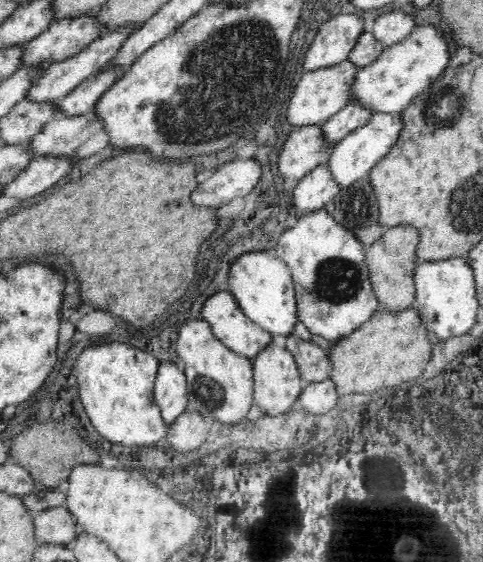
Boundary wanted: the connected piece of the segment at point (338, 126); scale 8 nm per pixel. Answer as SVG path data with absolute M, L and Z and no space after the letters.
M352 97L344 108L341 108L325 122L323 135L327 140L339 143L347 134L364 126L374 113L376 112L371 106L365 106Z

